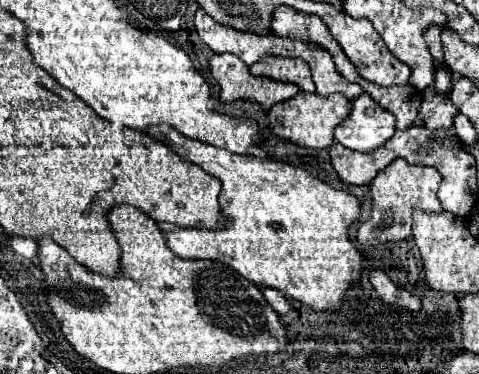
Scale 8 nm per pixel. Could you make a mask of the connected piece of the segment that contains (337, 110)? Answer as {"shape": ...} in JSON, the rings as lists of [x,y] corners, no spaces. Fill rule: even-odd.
{"shape":[[[298,92],[294,98],[284,100],[270,108],[268,112],[268,128],[278,138],[290,140],[304,148],[330,148],[334,142],[334,128],[350,114],[350,100],[342,94],[304,94]]]}

